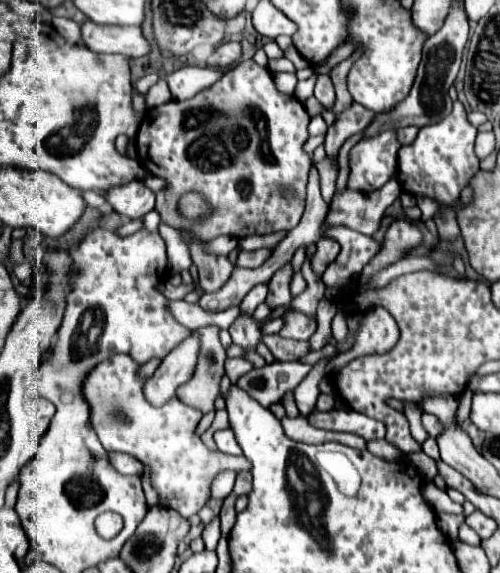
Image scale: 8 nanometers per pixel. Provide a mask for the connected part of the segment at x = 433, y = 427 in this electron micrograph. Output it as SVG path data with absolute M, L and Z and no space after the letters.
M424 413L422 415L422 423L424 423L424 429L430 433L430 437L438 437L440 433L442 433L442 429L444 429L444 425L440 423L440 419L436 417L436 415L430 415L430 413Z

